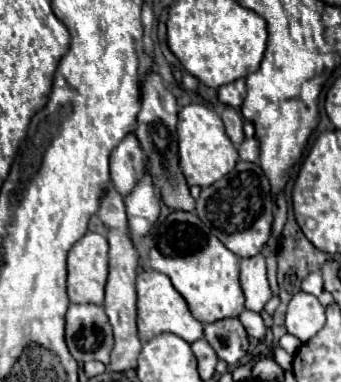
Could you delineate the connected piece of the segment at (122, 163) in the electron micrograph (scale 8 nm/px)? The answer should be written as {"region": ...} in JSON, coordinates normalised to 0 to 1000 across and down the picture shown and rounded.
{"region":[[[378,351],[326,403],[326,476],[355,518],[390,503],[396,482],[425,455],[425,419],[396,351]]]}

